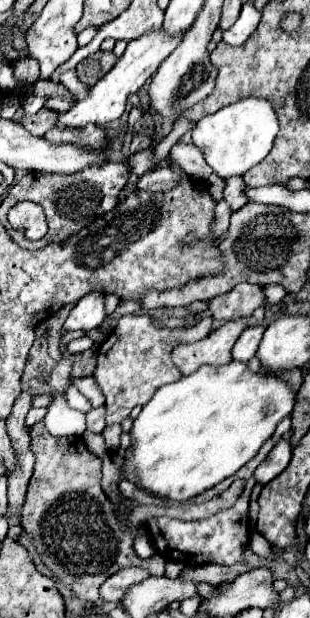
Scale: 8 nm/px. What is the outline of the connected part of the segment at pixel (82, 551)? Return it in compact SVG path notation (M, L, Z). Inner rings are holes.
M42 422L30 428L30 436L36 464L28 484L20 524L40 560L54 572L54 576L84 602L94 602L106 576L124 566L142 566L150 570L152 576L164 576L166 560L162 556L156 554L142 560L134 552L132 538L140 528L124 526L116 520L112 502L100 488L102 462L86 448L84 440L80 436L54 438L46 432Z

